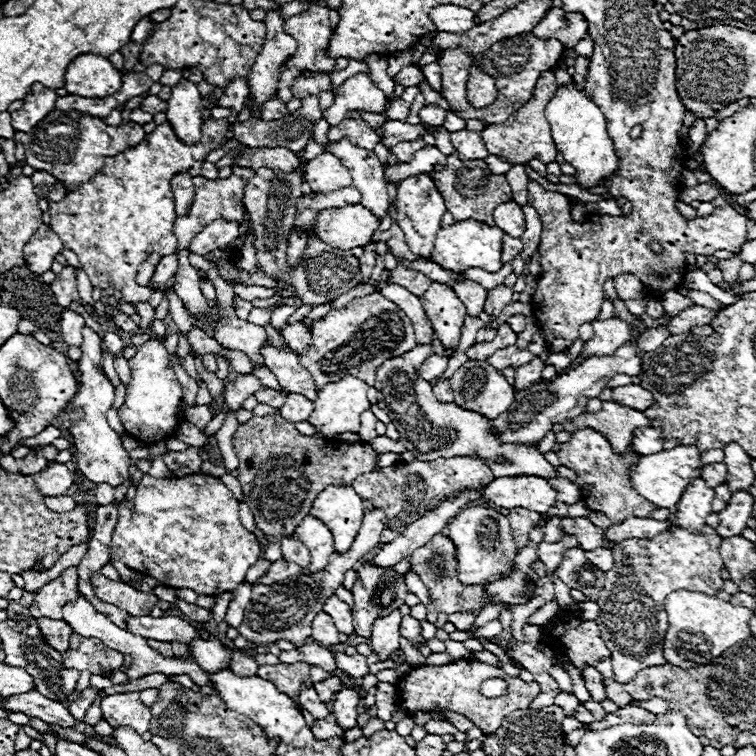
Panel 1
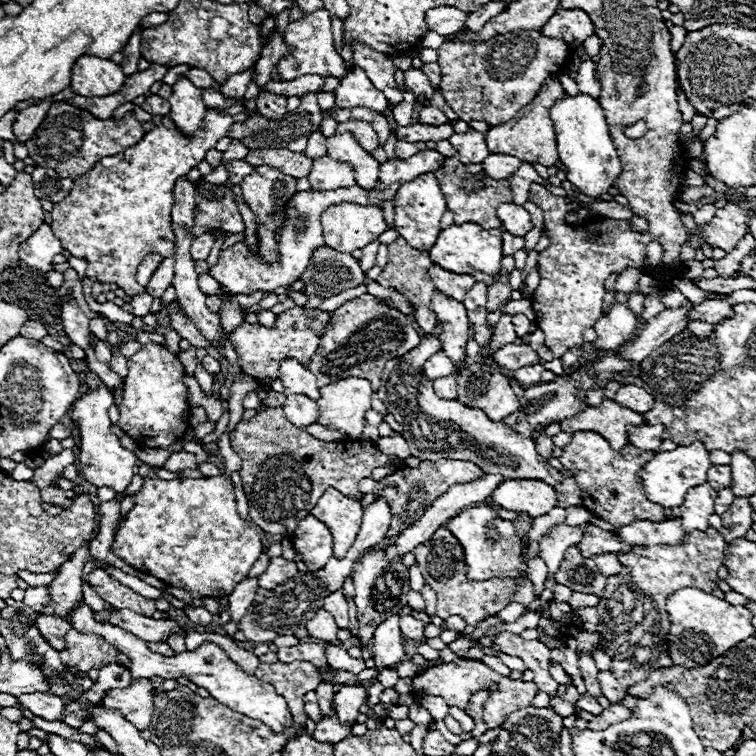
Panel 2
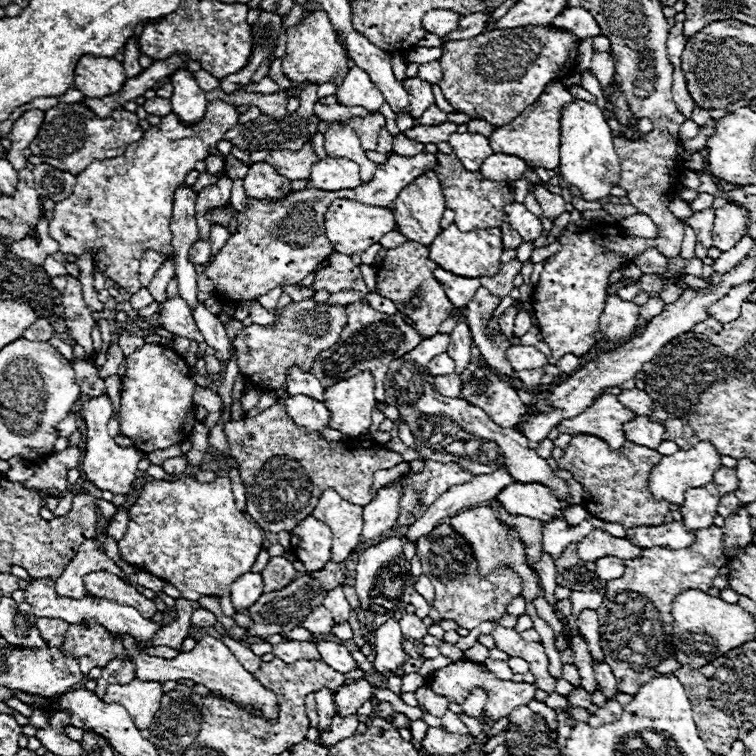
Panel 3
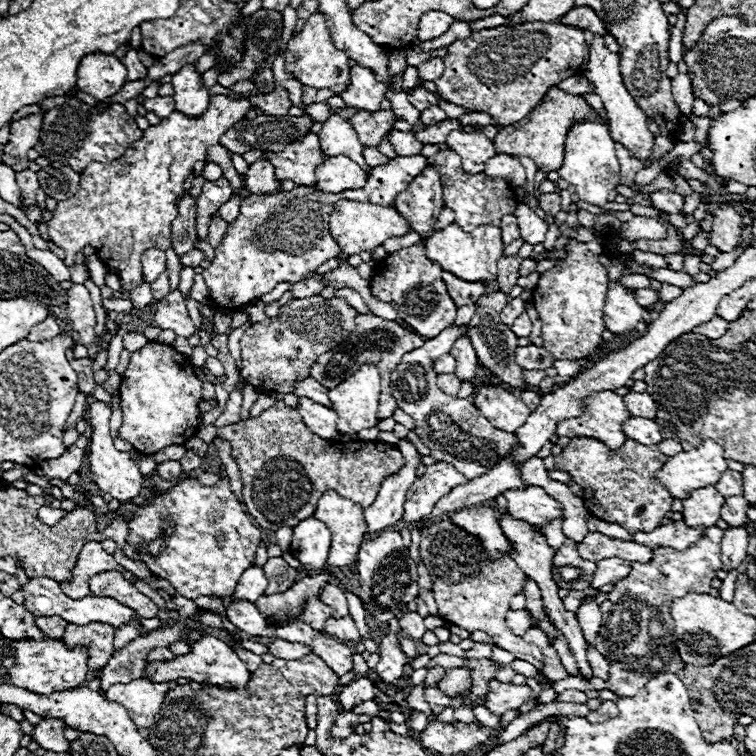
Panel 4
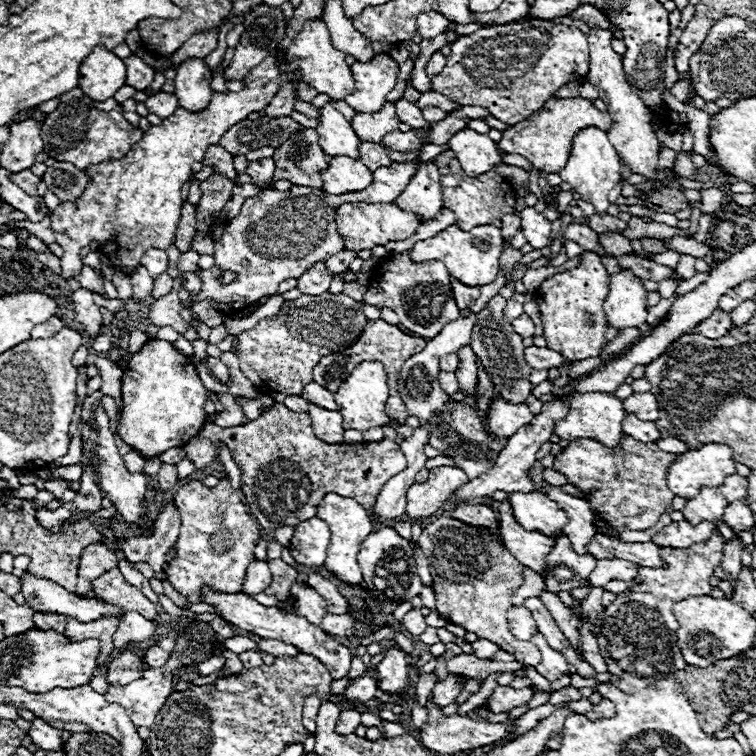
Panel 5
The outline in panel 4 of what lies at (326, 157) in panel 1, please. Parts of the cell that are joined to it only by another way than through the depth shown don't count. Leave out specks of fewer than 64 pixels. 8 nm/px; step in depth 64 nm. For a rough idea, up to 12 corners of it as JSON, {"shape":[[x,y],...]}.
{"shape":[[348,156],[316,168],[322,192],[362,188],[368,176]]}

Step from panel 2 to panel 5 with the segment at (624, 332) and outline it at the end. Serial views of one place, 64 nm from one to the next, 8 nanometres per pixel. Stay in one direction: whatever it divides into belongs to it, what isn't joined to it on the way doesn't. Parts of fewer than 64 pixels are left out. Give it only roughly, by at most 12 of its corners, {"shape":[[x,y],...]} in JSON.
{"shape":[[630,270],[610,278],[608,326],[646,322],[646,290]]}

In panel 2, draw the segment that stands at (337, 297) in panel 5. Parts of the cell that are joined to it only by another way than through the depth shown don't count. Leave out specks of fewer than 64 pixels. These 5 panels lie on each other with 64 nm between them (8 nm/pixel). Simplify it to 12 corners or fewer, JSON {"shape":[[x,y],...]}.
{"shape":[[296,306],[274,328],[242,322],[226,340],[242,370],[278,378],[278,362],[306,366],[328,312]]}

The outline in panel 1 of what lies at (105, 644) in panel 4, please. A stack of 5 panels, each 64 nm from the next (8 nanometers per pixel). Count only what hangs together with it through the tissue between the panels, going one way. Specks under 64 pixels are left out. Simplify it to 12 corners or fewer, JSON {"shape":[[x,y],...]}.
{"shape":[[70,636],[66,668],[100,676],[124,666],[98,638]]}

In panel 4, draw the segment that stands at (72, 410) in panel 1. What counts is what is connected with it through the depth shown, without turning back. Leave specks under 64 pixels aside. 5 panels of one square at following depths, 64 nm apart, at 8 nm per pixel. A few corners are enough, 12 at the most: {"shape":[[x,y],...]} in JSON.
{"shape":[[88,404],[88,468],[120,502],[140,494],[134,452],[120,452],[108,428],[112,408]]}

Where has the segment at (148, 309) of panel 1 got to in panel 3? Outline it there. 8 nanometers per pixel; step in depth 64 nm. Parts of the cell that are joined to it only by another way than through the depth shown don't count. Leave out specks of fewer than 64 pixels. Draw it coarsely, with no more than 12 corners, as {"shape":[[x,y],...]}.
{"shape":[[146,288],[132,294],[130,304],[142,310],[154,302]]}

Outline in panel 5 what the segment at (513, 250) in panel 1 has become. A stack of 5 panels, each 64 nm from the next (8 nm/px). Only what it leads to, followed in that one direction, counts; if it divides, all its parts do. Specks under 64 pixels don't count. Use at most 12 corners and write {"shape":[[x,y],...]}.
{"shape":[[504,216],[500,230],[504,240],[512,240],[520,230],[518,216]]}

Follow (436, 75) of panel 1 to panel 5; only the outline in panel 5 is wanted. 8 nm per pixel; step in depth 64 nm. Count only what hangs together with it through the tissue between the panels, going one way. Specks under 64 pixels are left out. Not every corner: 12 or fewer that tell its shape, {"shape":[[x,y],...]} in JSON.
{"shape":[[440,52],[432,54],[426,64],[426,76],[442,72],[446,58]]}

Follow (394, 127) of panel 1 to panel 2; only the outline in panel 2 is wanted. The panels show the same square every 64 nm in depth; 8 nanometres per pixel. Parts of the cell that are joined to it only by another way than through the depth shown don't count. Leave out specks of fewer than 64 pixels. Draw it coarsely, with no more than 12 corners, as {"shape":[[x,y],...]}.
{"shape":[[410,124],[394,128],[398,140],[428,142],[454,134],[450,124]]}

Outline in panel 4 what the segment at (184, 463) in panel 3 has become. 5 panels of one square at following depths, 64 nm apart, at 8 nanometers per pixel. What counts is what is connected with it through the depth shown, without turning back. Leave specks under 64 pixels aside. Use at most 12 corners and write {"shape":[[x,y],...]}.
{"shape":[[178,460],[158,464],[164,480],[176,478],[182,472]]}

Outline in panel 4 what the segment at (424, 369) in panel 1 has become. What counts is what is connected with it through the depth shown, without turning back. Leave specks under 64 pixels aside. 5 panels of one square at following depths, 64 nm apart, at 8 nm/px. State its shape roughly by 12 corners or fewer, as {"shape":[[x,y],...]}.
{"shape":[[452,354],[440,356],[434,362],[434,372],[454,374],[456,360]]}

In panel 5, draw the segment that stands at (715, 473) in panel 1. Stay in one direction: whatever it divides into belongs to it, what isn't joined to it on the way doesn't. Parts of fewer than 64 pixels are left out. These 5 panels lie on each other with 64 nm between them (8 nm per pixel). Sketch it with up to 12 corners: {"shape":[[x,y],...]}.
{"shape":[[740,474],[728,476],[720,484],[726,500],[746,498],[746,478]]}

